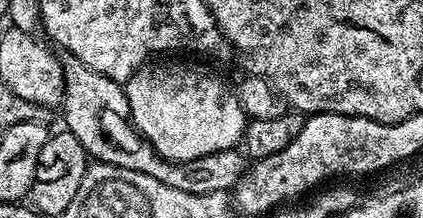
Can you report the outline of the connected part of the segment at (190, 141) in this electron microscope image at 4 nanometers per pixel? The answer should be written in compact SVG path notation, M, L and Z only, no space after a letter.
M157 66L140 68L125 89L131 123L150 147L152 144L155 156L165 161L197 159L234 149L249 123L230 87L223 92L223 102L157 102Z

